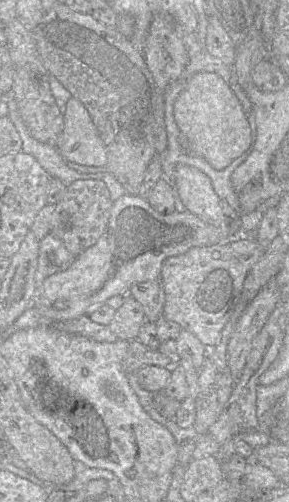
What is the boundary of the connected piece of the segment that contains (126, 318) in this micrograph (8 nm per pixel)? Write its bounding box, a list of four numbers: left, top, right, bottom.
[108,297,146,341]

